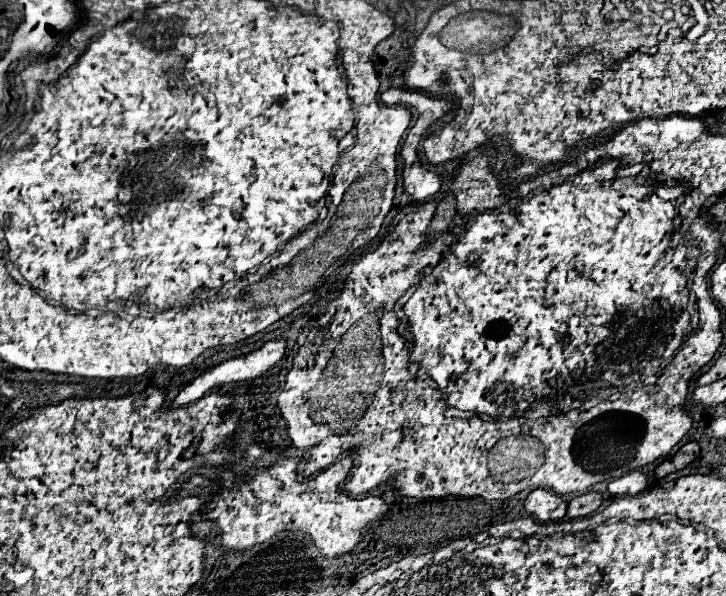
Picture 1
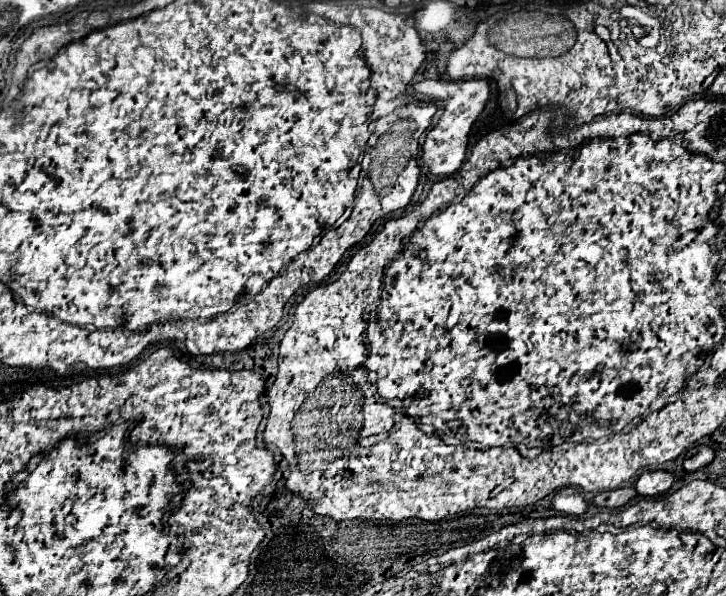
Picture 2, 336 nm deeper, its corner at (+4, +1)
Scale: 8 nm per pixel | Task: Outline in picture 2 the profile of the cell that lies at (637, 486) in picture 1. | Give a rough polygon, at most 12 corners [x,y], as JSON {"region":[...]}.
{"region":[[644,471],[634,489],[652,497],[666,493],[674,477],[668,471]]}

